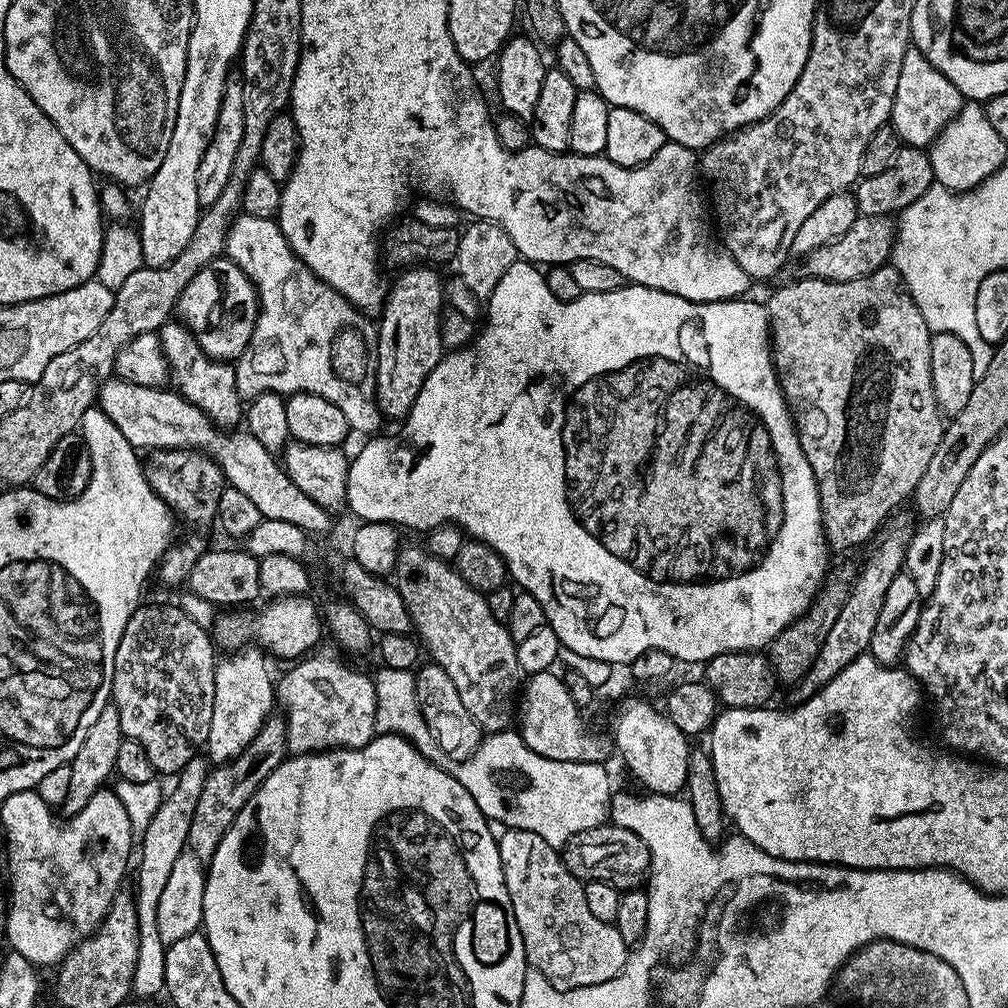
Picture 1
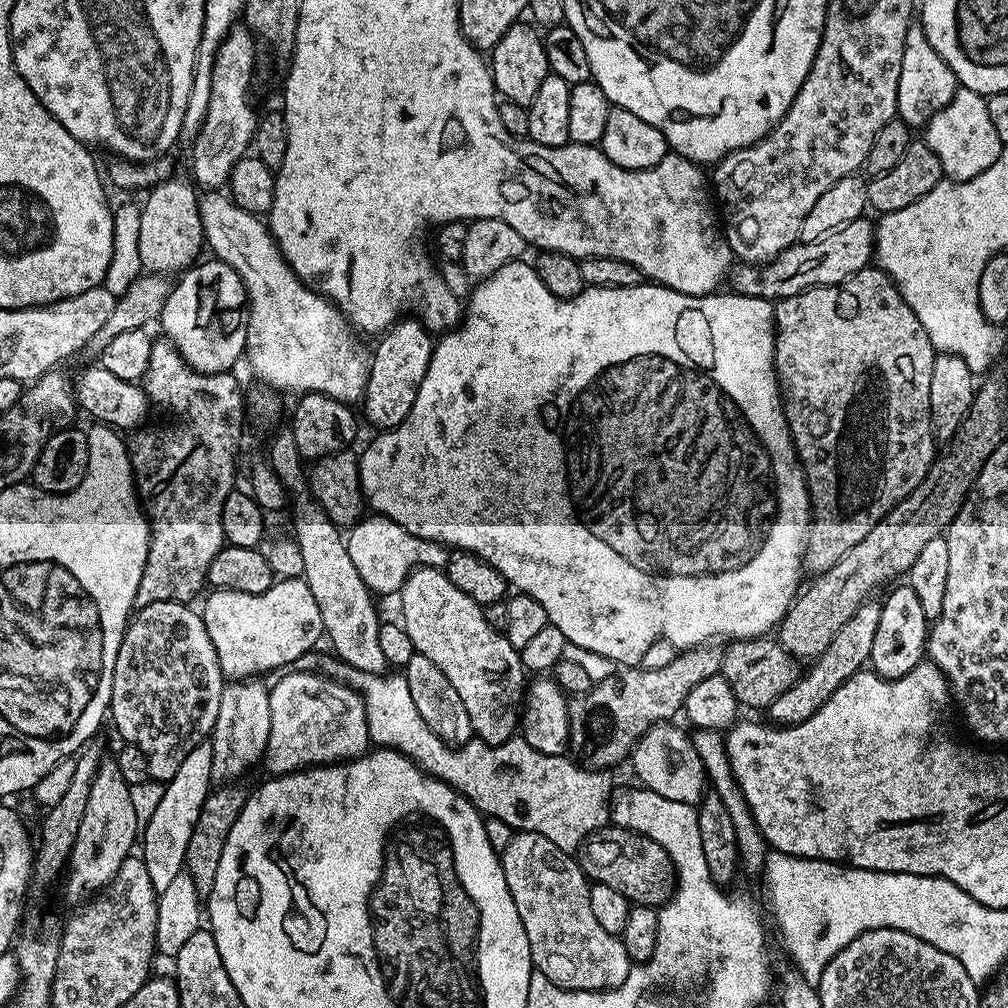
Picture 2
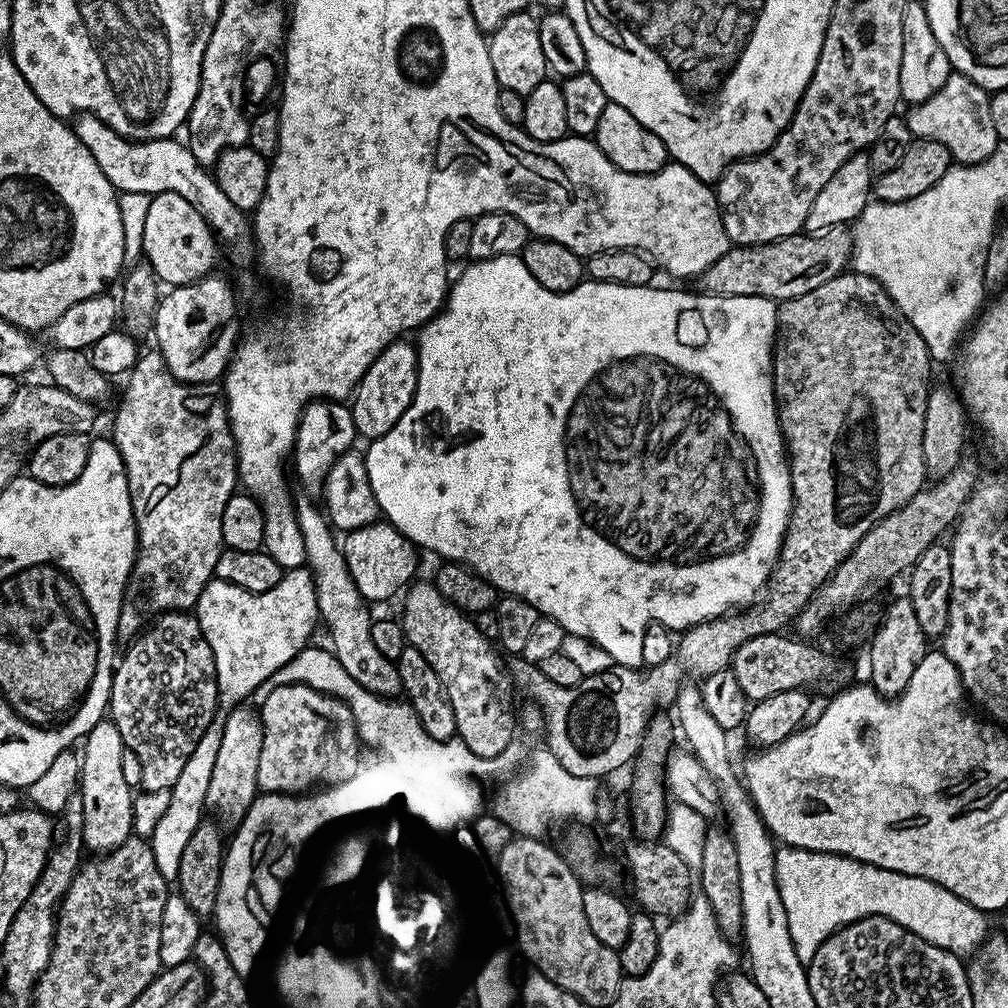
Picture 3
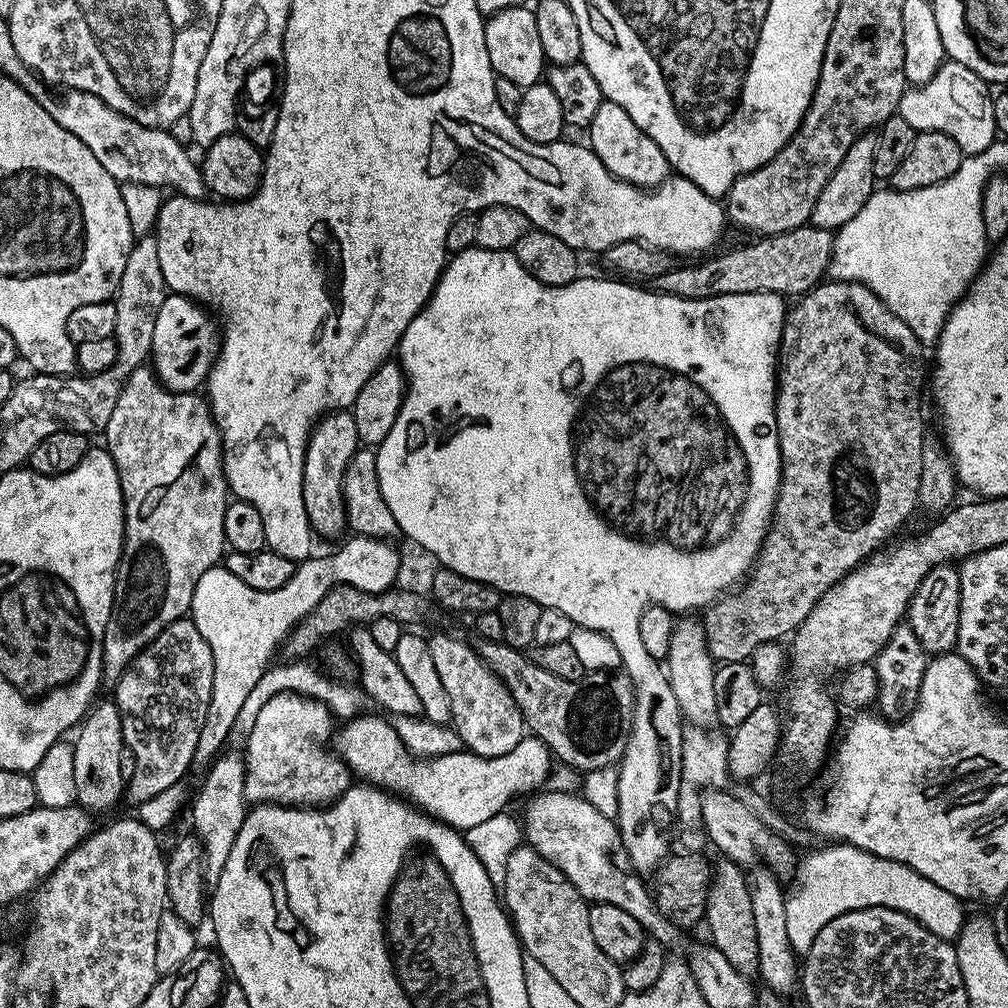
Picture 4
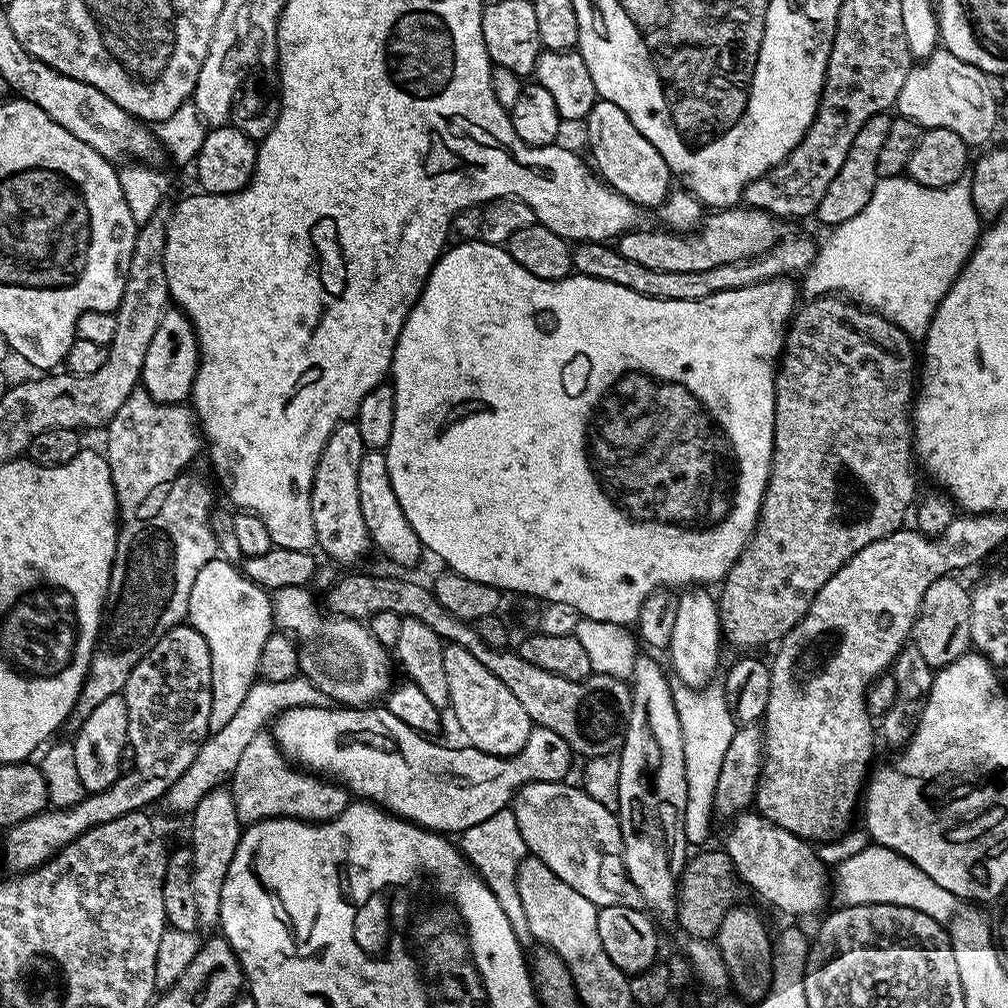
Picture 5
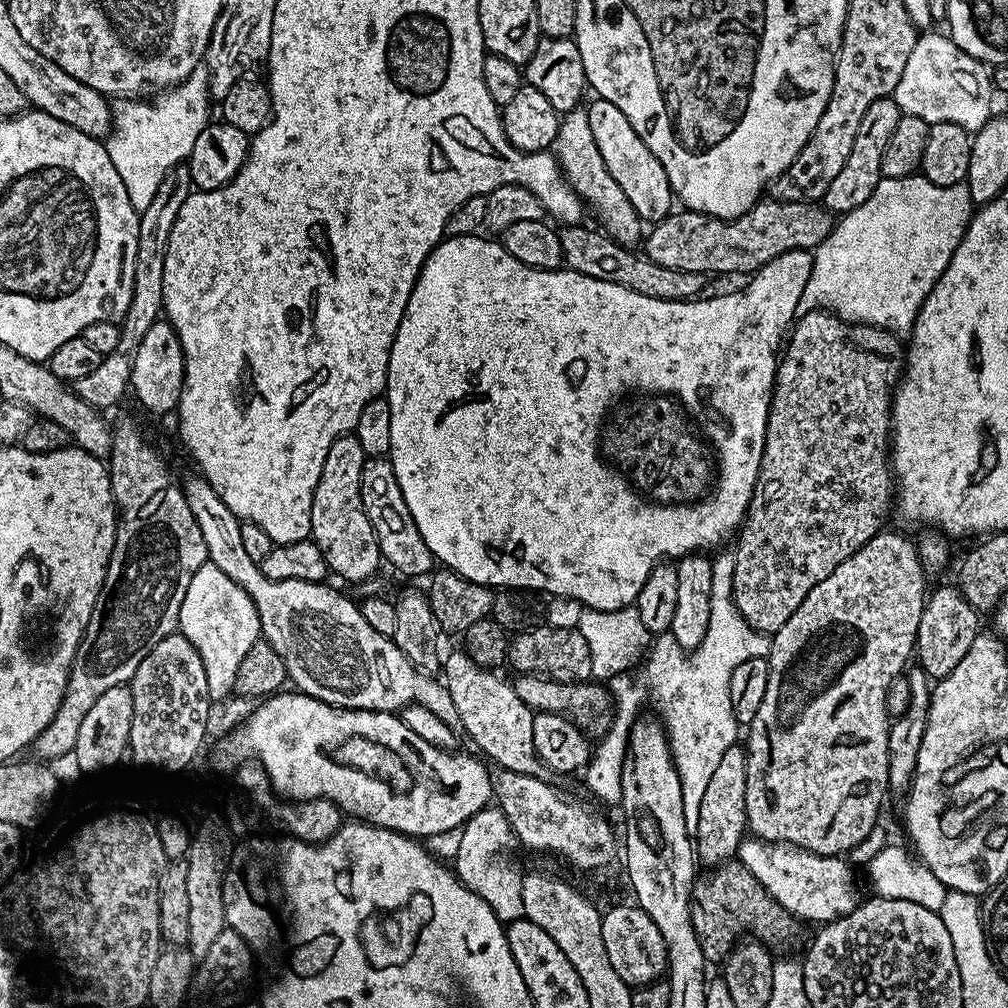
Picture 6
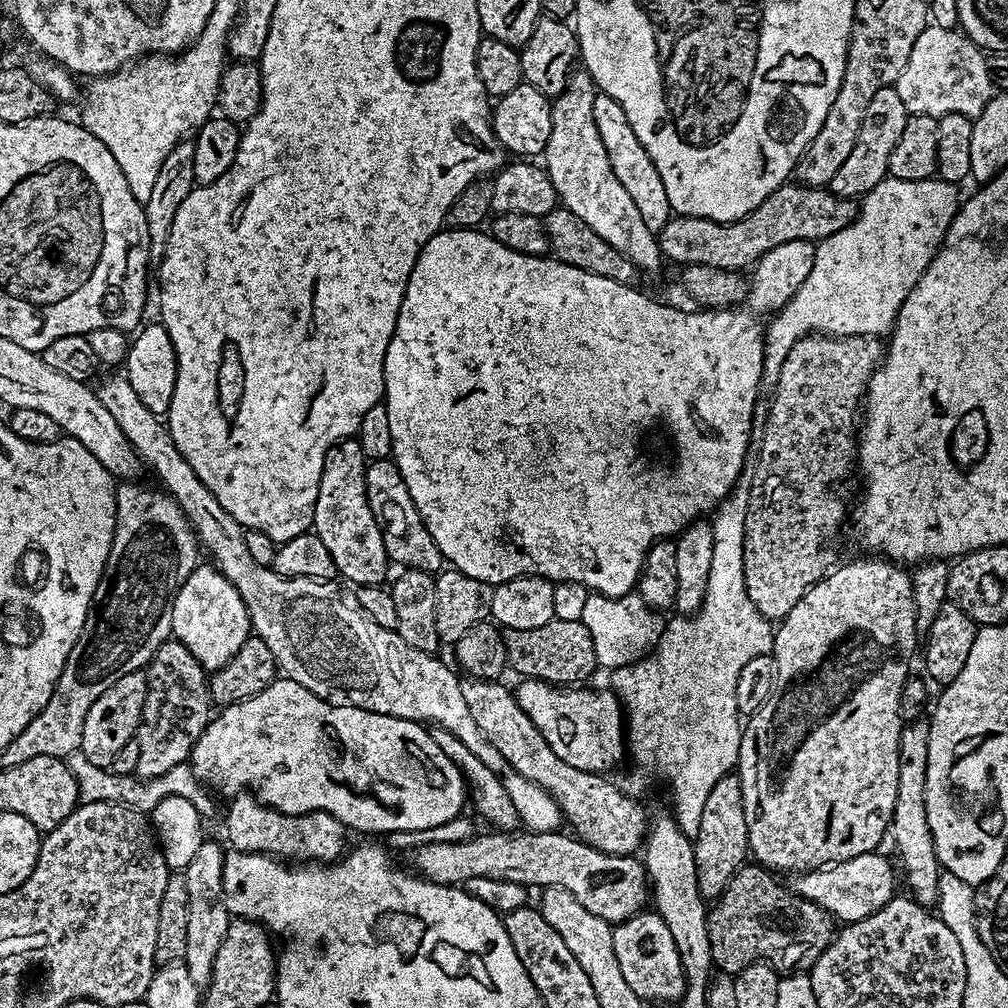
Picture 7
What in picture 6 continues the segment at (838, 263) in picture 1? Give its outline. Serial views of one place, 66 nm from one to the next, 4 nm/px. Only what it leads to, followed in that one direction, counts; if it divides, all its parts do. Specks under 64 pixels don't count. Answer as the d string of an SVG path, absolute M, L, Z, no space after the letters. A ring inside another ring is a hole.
M584 222L566 224L559 229L564 255L563 263L573 272L586 274L590 278L598 278L602 282L614 282L618 286L626 286L638 294L646 294L646 298L690 300L703 293L700 291L704 288L705 273L670 270L670 266L658 266L658 262L650 262L648 256L636 250L629 250L603 231L595 227L594 229L587 228L586 225L587 223Z

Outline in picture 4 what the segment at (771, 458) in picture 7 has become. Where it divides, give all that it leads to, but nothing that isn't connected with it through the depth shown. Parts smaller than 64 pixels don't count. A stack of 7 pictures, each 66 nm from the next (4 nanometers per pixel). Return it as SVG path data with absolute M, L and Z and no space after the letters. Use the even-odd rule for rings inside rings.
M829 279L827 282L821 282L815 288L804 293L799 297L797 308L789 307L784 317L784 329L782 330L782 338L780 339L780 351L778 353L778 375L776 377L776 425L778 426L778 434L780 435L780 492L776 496L776 505L772 511L772 522L768 526L768 532L764 536L764 545L760 547L760 553L756 555L756 562L752 565L752 571L748 573L746 579L735 590L729 591L720 597L703 613L702 623L704 625L704 633L708 639L708 652L711 654L713 661L720 664L738 664L747 661L751 657L752 651L763 644L774 644L783 641L785 638L791 637L792 633L800 627L801 622L810 614L810 610L814 610L814 606L822 598L822 594L826 594L826 590L830 590L836 585L846 573L852 571L857 564L861 563L865 558L871 557L874 550L881 547L880 544L895 528L900 527L908 518L912 511L917 511L919 478L922 473L922 446L926 435L924 429L924 420L920 417L920 399L926 396L926 376L924 380L924 352L919 338L914 334L914 330L910 330L910 326L906 326L906 322L902 322L902 318L898 318L898 314L894 314L887 306L878 298L878 294L874 294L865 284L855 284L849 280Z

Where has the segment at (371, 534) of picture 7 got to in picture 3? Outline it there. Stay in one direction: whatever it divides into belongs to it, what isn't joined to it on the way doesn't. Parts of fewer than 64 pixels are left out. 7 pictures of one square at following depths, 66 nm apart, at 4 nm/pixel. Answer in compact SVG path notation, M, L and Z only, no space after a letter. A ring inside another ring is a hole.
M329 400L312 401L309 403L300 416L299 428L296 431L296 447L294 449L296 472L300 475L300 488L313 498L319 497L324 491L324 483L334 466L334 462L338 462L338 458L342 458L342 454L353 451L355 444L352 443L355 440L358 440L358 433L354 426L353 414L345 403Z

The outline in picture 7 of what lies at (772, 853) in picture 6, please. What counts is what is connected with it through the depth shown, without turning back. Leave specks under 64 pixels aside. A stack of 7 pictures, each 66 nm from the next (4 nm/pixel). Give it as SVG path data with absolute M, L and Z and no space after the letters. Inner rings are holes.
M879 851L867 852L866 854L858 854L854 858L850 858L849 860L843 860L842 862L838 862L837 864L829 864L822 868L813 868L807 872L801 872L799 875L795 877L796 884L794 883L794 891L798 893L802 898L806 898L810 902L814 902L818 906L822 906L828 913L831 914L837 921L843 922L844 924L853 924L854 922L858 922L859 920L865 920L868 916L873 916L875 912L878 910L882 910L882 906L886 906L891 900L897 895L898 889L896 889L896 880L898 884L898 876L892 873L892 864L887 860L886 857L880 856L881 853Z

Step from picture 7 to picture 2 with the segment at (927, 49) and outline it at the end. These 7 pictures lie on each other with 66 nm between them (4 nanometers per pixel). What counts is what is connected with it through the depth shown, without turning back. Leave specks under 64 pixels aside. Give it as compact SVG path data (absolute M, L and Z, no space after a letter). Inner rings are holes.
M957 87L954 98L950 98L938 114L928 119L922 129L922 139L938 154L944 176L950 180L969 180L982 174L982 170L998 162L998 154L1006 147L990 122L987 99L979 92L961 87Z

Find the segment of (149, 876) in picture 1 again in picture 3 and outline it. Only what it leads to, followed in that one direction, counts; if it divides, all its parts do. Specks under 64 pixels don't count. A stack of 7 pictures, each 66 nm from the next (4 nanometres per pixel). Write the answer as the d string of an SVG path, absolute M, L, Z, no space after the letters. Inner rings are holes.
M217 714L210 722L210 726L206 726L202 738L198 738L198 746L194 746L194 754L190 754L190 758L186 758L186 766L182 766L182 774L178 774L178 782L174 782L174 786L170 790L170 804L166 806L162 818L158 818L158 824L154 826L152 831L150 843L154 854L154 866L158 866L158 874L166 881L175 881L178 874L178 862L182 860L182 850L186 850L186 841L190 839L190 834L194 834L196 827L205 819L206 789L210 786L210 774L214 771L214 761L218 755L218 746L222 743L223 729L224 716Z

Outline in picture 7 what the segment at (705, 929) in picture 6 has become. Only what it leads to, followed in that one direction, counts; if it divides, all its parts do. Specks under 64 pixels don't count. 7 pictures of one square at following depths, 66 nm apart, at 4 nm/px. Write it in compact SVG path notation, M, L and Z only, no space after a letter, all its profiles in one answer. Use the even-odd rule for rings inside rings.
M755 862L745 863L732 875L728 885L724 887L724 893L717 896L707 909L712 963L721 973L735 974L746 966L763 962L772 965L781 974L788 974L801 966L811 966L832 943L834 917L822 906L802 898L791 887L783 888L782 885L775 884L772 876L769 869Z

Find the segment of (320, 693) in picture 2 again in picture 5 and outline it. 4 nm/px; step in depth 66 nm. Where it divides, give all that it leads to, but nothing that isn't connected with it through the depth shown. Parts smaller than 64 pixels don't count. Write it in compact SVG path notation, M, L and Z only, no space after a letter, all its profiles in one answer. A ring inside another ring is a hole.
M268 730L250 738L238 766L232 771L230 791L234 810L244 826L259 820L303 820L306 824L325 824L338 818L350 803L350 793L343 783L297 766L280 751Z

